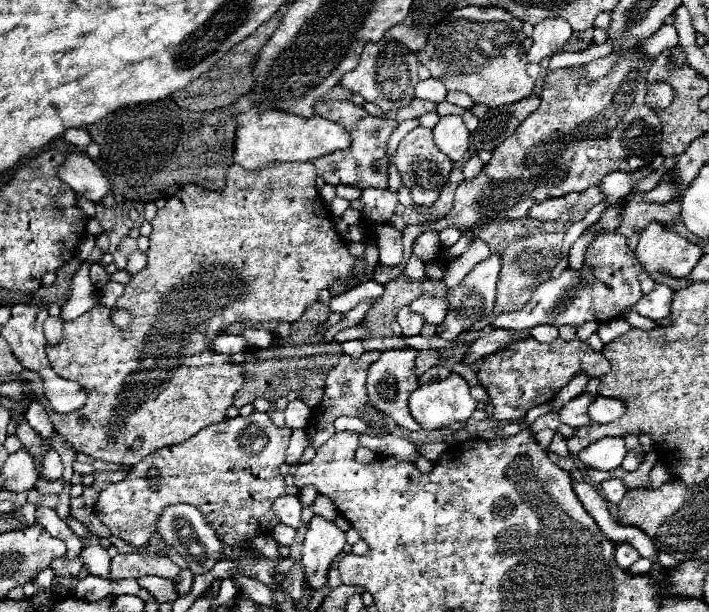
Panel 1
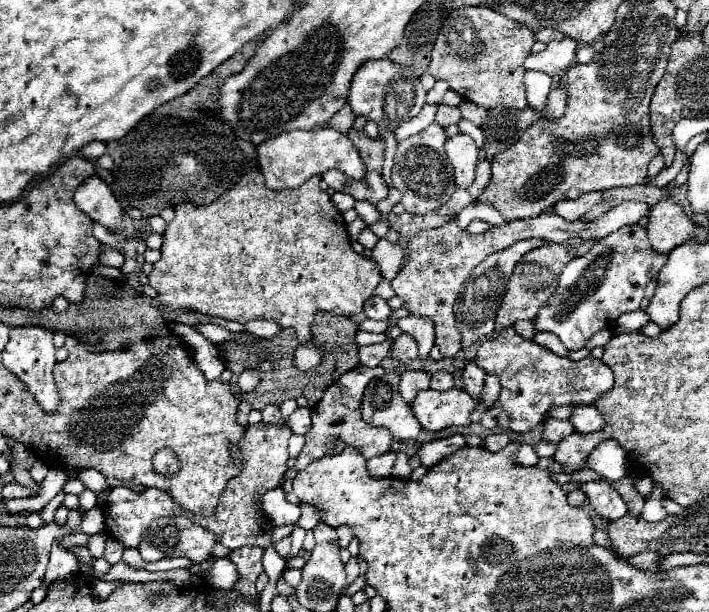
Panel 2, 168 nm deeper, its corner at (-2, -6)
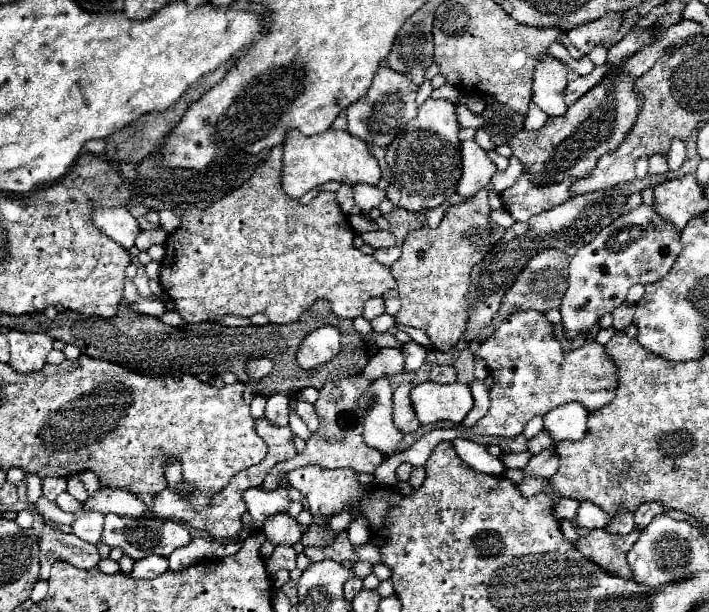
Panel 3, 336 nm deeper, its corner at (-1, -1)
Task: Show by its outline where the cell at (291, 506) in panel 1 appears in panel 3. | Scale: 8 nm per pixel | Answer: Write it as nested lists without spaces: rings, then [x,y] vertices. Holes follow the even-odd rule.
[[[258,487],[248,489],[244,493],[244,501],[248,507],[248,513],[252,517],[252,523],[246,525],[240,534],[238,543],[243,544],[245,538],[256,529],[261,529],[266,521],[266,517],[276,515],[276,513],[288,513],[288,507],[292,503],[286,487],[280,487],[276,491],[262,491]]]

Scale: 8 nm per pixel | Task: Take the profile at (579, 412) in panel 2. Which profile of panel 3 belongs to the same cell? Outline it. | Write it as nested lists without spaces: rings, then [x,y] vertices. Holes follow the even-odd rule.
[[[566,403],[562,407],[556,407],[544,415],[544,427],[552,435],[554,443],[572,439],[578,441],[586,433],[588,413],[578,403]]]

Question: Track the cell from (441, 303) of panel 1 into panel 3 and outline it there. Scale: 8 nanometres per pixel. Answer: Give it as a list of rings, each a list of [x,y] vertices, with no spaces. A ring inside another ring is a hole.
[[[410,341],[404,345],[404,355],[406,355],[404,371],[416,371],[424,363],[424,359],[428,357],[428,351],[422,345]]]

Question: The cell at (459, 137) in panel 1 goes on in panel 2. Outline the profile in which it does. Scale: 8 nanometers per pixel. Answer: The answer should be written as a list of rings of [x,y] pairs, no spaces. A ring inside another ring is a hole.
[[[457,134],[447,140],[445,152],[455,168],[455,184],[459,188],[469,188],[475,180],[475,168],[477,168],[477,146],[467,134]]]

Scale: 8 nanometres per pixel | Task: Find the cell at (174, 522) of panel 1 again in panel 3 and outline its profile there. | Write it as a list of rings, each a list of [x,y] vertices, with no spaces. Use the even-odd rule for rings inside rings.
[[[106,515],[104,517],[104,531],[102,541],[110,547],[120,547],[132,559],[144,559],[148,555],[162,555],[168,557],[176,547],[184,547],[192,541],[192,535],[186,525],[180,525],[170,519],[150,519],[150,517],[120,517],[120,515]]]

